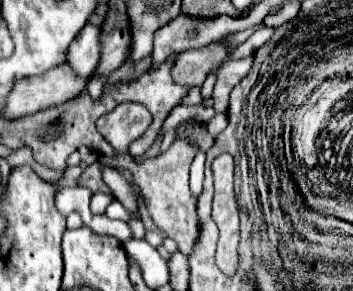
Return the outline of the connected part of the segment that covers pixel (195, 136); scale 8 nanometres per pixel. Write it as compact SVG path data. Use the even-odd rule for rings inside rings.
M188 119L188 121L182 121L178 125L178 131L176 131L178 137L184 137L192 141L194 145L198 145L198 149L201 152L208 151L210 145L214 143L214 137L206 131L206 123L202 121L196 121L196 119Z

